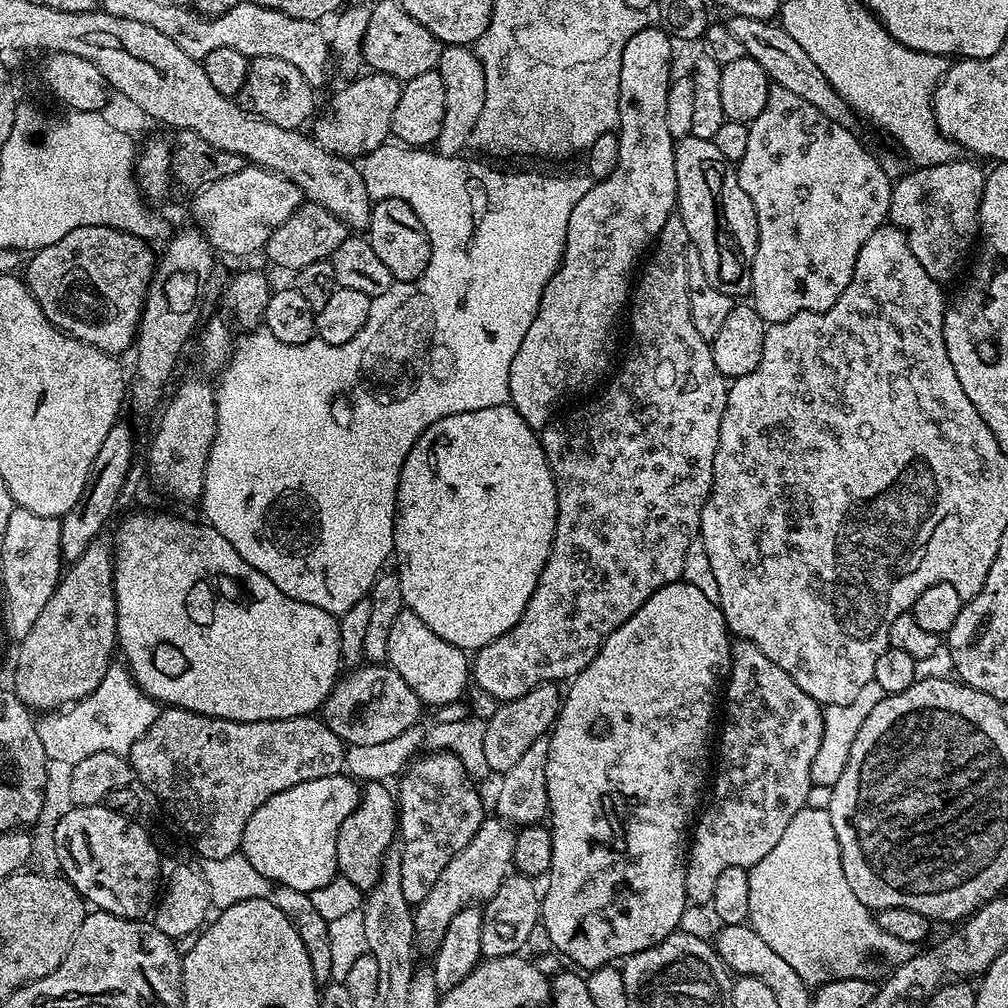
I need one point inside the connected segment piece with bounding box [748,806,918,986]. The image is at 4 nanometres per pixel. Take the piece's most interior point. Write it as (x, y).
(800, 903)

